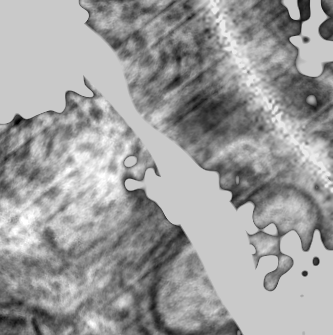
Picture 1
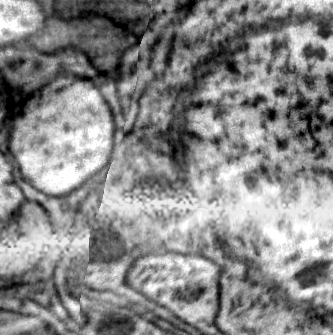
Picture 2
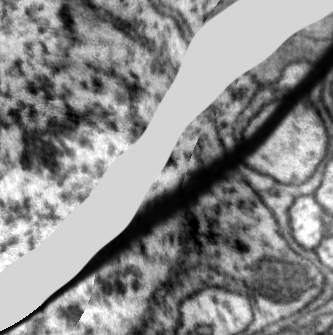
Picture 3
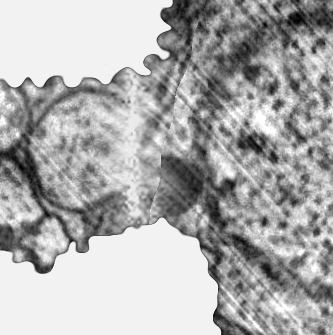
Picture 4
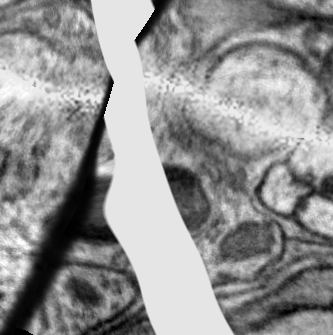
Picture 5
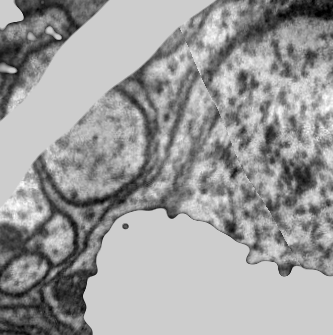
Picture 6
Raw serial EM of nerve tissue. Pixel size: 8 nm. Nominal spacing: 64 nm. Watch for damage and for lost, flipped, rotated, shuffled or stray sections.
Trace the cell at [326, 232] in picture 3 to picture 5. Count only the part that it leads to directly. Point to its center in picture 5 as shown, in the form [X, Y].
[280, 192]

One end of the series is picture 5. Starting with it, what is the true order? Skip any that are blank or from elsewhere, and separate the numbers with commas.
5, 4, 2, 1, 6, 3

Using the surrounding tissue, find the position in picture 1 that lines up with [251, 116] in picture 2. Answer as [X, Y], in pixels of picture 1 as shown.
[55, 181]

